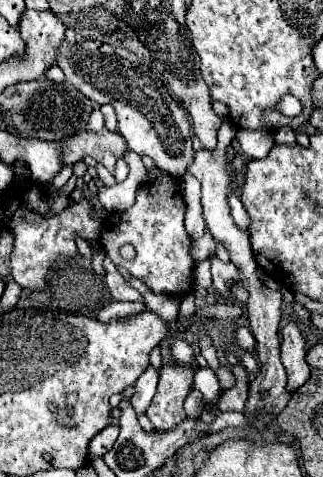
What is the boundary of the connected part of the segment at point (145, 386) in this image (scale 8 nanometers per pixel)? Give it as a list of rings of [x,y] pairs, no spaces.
[[[148,366],[148,370],[140,376],[140,380],[136,382],[136,394],[132,396],[132,406],[136,410],[138,416],[142,416],[148,408],[148,404],[152,402],[154,394],[156,394],[156,384],[158,384],[158,376],[160,372],[152,366]]]

